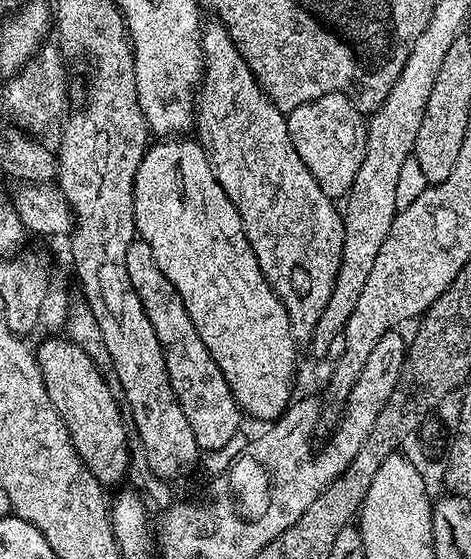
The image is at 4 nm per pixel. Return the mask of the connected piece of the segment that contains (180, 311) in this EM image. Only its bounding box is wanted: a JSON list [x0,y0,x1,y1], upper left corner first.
[126,239,242,451]

